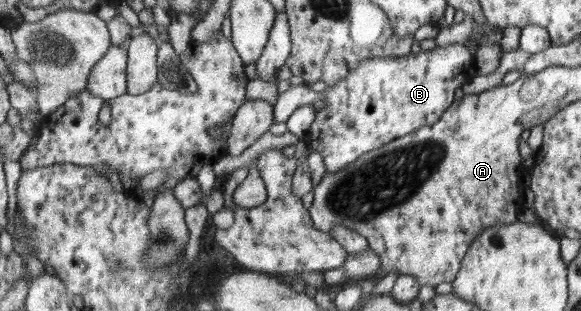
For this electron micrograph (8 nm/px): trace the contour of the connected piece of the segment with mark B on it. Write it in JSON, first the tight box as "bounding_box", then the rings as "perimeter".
{"bounding_box":[305,44,472,174],"perimeter":[[[451,44],[396,58],[366,58],[347,78],[326,88],[322,108],[305,136],[310,151],[324,158],[325,174],[340,172],[363,154],[440,120],[456,88],[466,84],[472,56],[466,45]]]}

